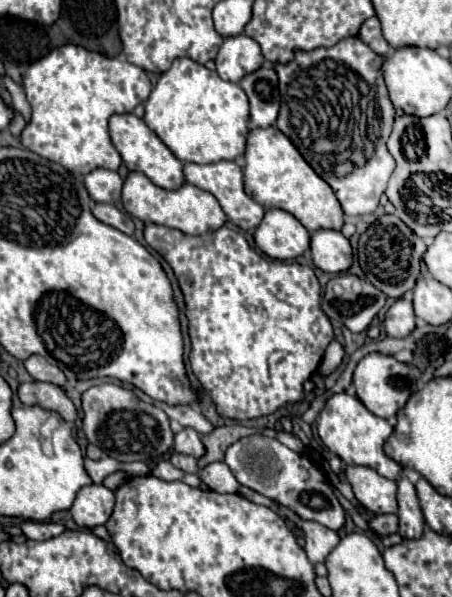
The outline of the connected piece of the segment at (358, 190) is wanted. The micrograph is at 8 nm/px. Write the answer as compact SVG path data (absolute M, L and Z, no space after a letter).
M346 37L334 47L326 49L320 47L308 53L296 51L294 61L286 65L274 65L282 93L282 107L276 127L296 145L308 165L334 189L346 217L374 213L394 171L394 159L386 149L386 141L394 123L394 105L388 99L380 65L382 57L358 41L358 37Z

